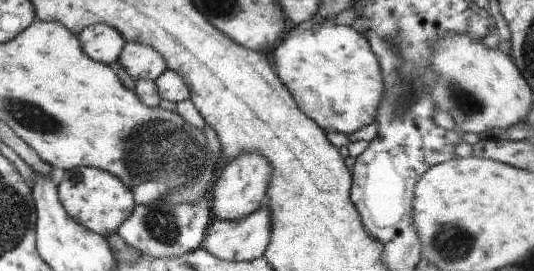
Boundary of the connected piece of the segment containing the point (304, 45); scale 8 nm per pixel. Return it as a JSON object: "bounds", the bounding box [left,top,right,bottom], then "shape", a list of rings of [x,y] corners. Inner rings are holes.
{"bounds":[274,21,384,134],"shape":[[[330,21],[318,22],[308,28],[292,26],[274,50],[274,68],[280,82],[292,94],[296,106],[325,132],[354,134],[374,122],[382,102],[384,80],[382,70],[368,41],[350,25],[336,25]]]}

